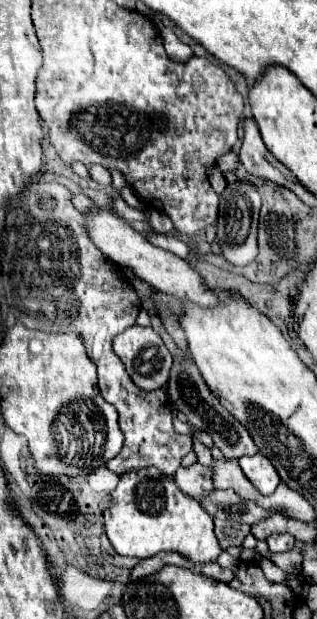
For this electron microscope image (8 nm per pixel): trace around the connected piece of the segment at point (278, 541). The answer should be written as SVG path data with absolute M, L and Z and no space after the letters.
M287 533L271 535L267 539L267 545L269 545L269 551L273 551L273 553L285 553L285 551L295 547L295 539L291 535L287 535Z

